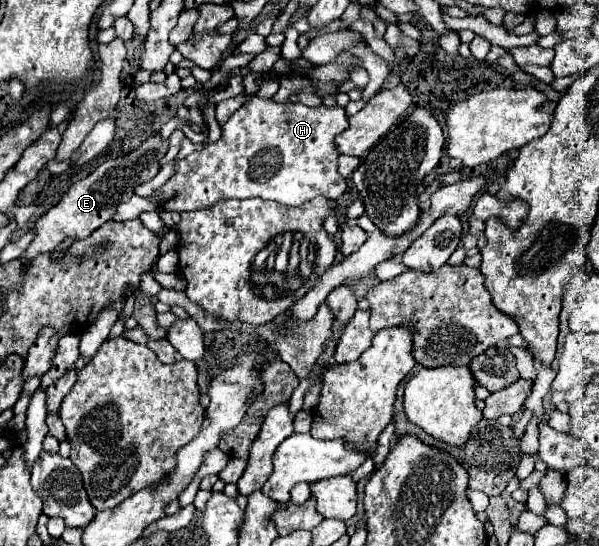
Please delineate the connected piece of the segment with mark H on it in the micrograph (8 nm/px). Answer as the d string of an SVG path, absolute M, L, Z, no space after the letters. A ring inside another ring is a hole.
M252 97L250 103L242 105L222 127L222 137L204 149L198 149L190 153L186 159L182 159L176 165L176 173L172 179L162 187L160 199L148 201L144 197L134 195L126 203L120 203L116 207L116 213L112 215L112 221L128 221L136 219L142 211L194 211L194 209L206 209L214 205L220 199L248 199L248 197L260 197L268 201L276 201L282 205L302 205L304 201L312 201L314 197L322 195L328 199L338 199L346 191L346 181L340 177L336 169L338 153L334 147L334 137L344 131L348 125L348 117L342 107L328 109L324 105L320 107L306 107L306 105L294 105L284 103L278 105L272 99L260 99Z

